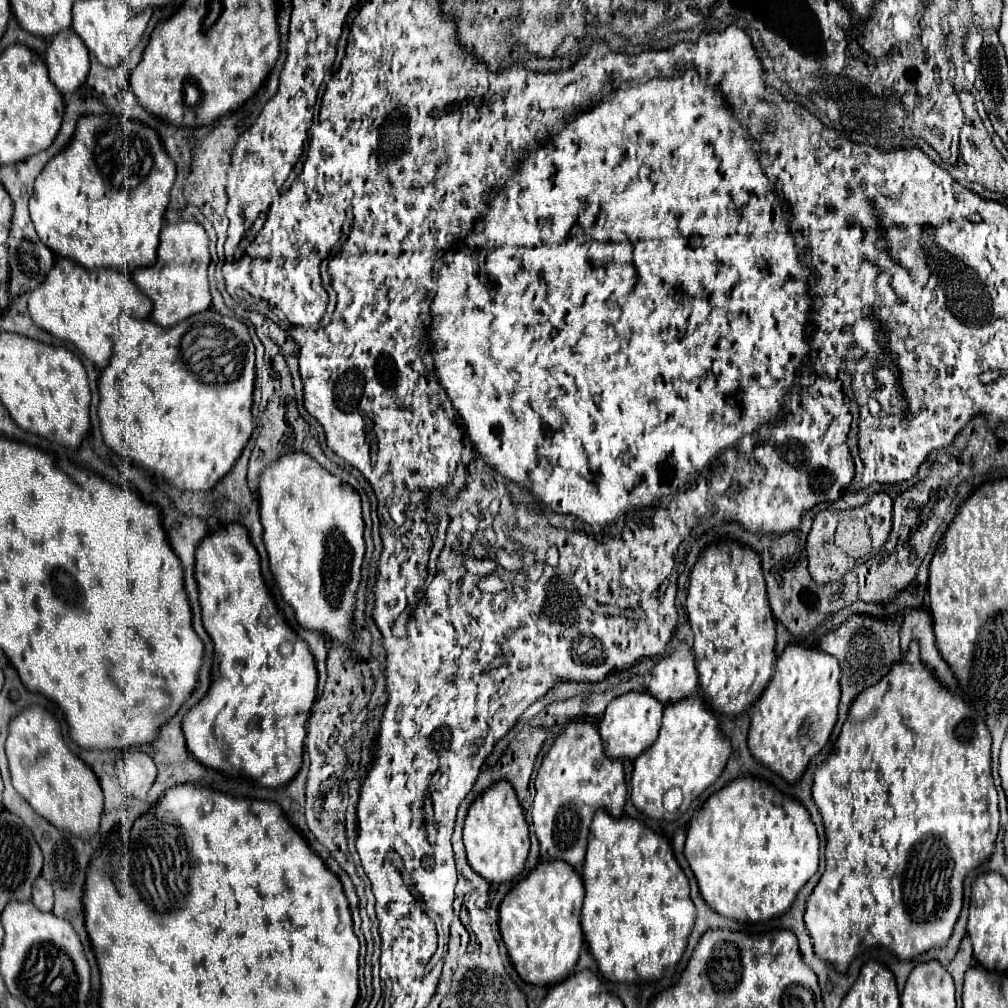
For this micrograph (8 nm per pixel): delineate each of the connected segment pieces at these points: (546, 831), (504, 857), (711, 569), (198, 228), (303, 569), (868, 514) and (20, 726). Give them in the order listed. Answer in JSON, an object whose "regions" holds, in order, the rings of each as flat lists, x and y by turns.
{"regions":[[[572,721,556,737,550,751,544,755,536,775,534,797,534,829,540,841,540,857,546,861,560,859,580,869,586,855,586,837,592,817,598,809,606,809,612,817,622,817,626,803,626,781,620,759,610,759,604,753,600,733,586,721]],[[508,781,494,783,472,801,464,821,464,847,470,867,486,881,512,881,522,873,530,849,528,821,524,817,518,795,514,793,514,787]],[[724,543,708,545,698,557,688,585,686,615,694,633,692,651,696,657,696,669,700,677,700,689,708,705,724,715,736,717,746,711,764,691,774,673,774,615,766,597,766,581,762,573,762,561,758,553,746,545]],[[178,221,166,223,160,231,158,245,158,261,152,267,140,267,132,273,134,283,146,293,152,303,152,319,162,327,174,327,182,319,196,315,210,307,210,291,208,291,208,235,200,223,194,221]],[[286,453,266,467,258,485,260,523,264,527,264,545,270,557,270,569,284,601,294,609,296,621,304,629,320,631,336,641,348,643,352,639,352,613,356,601,356,589,360,583,360,567,364,559,364,521,360,495,342,483,336,475,320,467,312,457,304,453]],[[872,493,862,507,852,511,820,511,806,540,808,571,818,585,840,579,854,565,870,559,886,543,892,525,892,499,888,493]],[[32,705,22,709,22,713,10,721,6,757,14,789,40,817,80,839,90,839,98,831,100,813,104,809,98,779,92,769,68,749,60,723,50,711,40,705]]]}

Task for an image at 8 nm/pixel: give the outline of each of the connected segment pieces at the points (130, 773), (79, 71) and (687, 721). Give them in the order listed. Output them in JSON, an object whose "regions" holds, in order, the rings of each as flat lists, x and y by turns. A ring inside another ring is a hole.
{"regions":[[[130,753,116,763,116,777,126,795,144,799,156,779,156,765,146,753]],[[66,29,50,39,46,49,46,65,52,83,62,93,72,93,86,81,90,71,90,55,80,37,72,29]],[[686,697,682,701,676,701,674,705,666,705,658,739,654,741,654,745,650,749,646,749,646,753,642,753,634,761,634,773,632,773,632,781,630,781,630,785,632,785,630,799,636,805,636,809,646,813,648,817,674,821,690,807,690,803,698,795,702,795,720,777,730,753,732,753,730,739,722,733,718,719,714,717,714,713,710,713,710,707,706,705,706,701,702,697]]]}

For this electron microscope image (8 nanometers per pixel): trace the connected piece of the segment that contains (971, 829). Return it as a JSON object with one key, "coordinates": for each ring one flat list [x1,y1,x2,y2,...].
{"coordinates":[[912,641,912,643,910,643,910,649,908,649,908,653,902,657,902,661,898,661,898,665,894,665,894,669,890,669,890,673,888,673,886,677,882,677,882,681,878,681,878,683,872,685,870,689,864,689,864,691,858,695,858,701,854,701,854,705,850,707,850,717,848,717,850,723,846,723,846,725,842,727,842,733,840,733,838,741,834,743,832,753,830,753,830,755,824,759,824,763,814,771,812,797,814,797,816,805,818,805,818,809,820,809,820,815,822,815,822,821,824,821,824,827,826,827,828,845,826,845,826,871,824,871,824,875,820,877,818,885,814,887,814,893,808,897,804,921,806,921,806,927,808,927,808,931,810,931,816,957,822,959,822,961,832,963,838,971,844,973,844,971,848,969,850,961,859,954,862,950,861,947,863,948,865,945,881,945,886,948,886,943,888,943,890,951,892,951,898,959,912,959,912,957,916,957,916,955,920,955,920,953,924,953,924,951,930,951,932,947,944,947,946,941,950,939,952,929,954,929,956,919,958,919,960,909,962,909,962,897,964,897,964,887,962,887,962,883,964,883,964,877,966,877,974,867,978,867,980,863,984,863,984,861,992,855,992,851,994,851,994,841,996,841,996,835,998,835,998,829,1000,829,998,793,996,793,996,789,994,789,994,785,992,785,992,777,990,777,990,745,992,745,992,739,990,739,990,731,986,729,984,721,972,721,973,717,974,712,972,712,970,706,965,701,962,701,962,699,958,699,948,688,940,685,940,683,936,681,936,677,930,673,930,669,926,669,926,667,922,665,922,661,920,661,920,657,918,657,918,641]]}

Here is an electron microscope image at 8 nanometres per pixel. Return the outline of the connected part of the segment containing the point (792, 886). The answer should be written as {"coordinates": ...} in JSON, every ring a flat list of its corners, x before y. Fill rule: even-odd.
{"coordinates":[[750,775,736,777,713,793,696,811,686,835,686,861,698,881,702,899,720,915,736,921,768,921,790,909,802,885,818,871,820,839,810,813,796,799,786,797,766,781]]}

